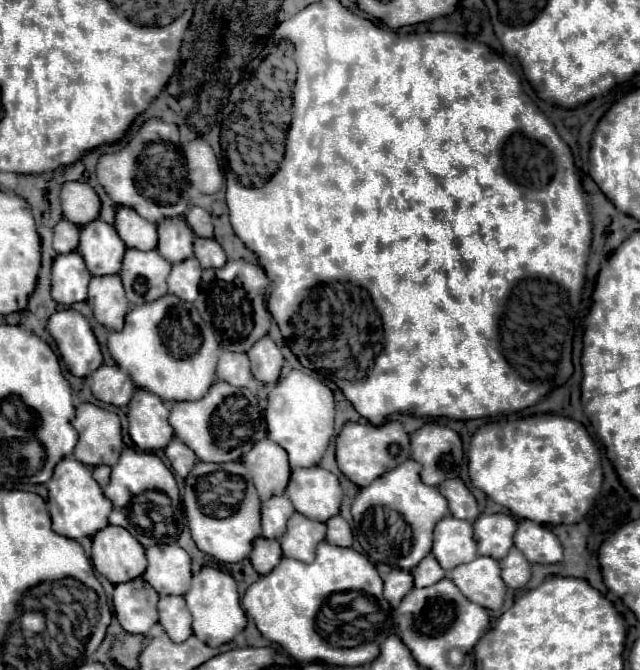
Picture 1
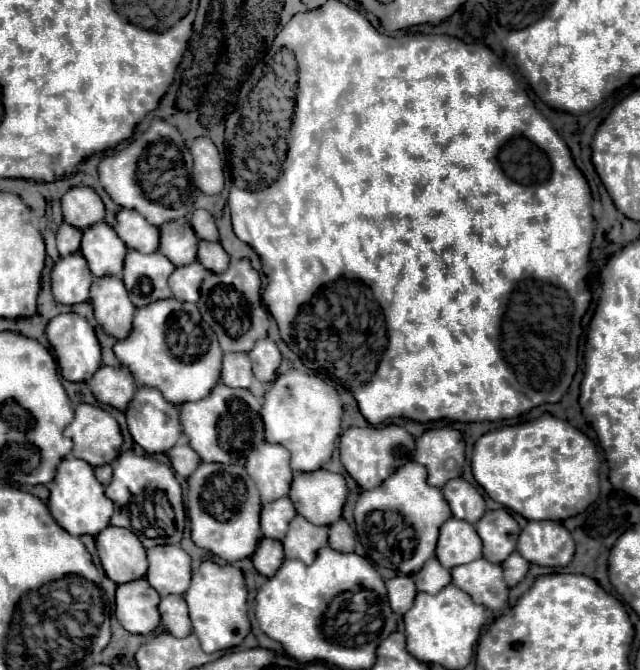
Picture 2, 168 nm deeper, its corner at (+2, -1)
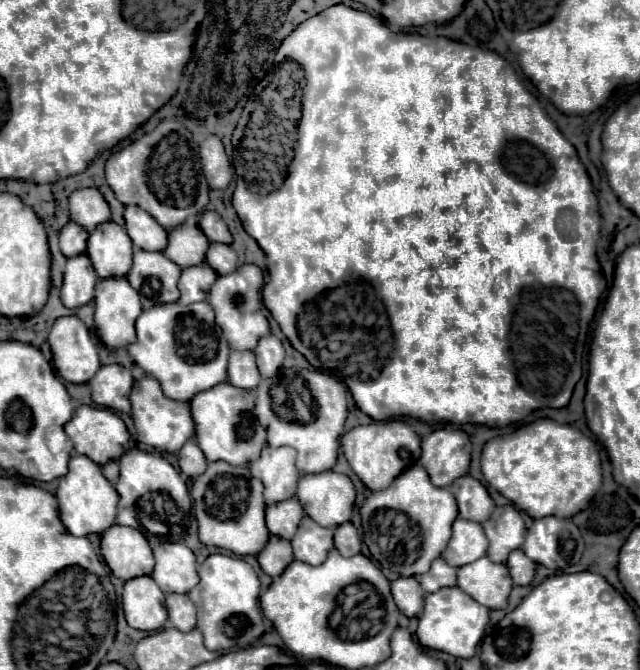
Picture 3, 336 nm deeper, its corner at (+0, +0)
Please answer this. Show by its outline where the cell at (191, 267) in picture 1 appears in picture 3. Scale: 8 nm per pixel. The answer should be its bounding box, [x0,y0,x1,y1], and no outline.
[178,264,218,304]

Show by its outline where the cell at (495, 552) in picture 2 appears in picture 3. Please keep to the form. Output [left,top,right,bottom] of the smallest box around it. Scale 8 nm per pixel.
[482,504,526,562]

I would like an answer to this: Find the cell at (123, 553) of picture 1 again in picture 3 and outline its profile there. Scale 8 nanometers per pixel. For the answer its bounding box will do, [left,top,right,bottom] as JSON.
[102,526,154,580]

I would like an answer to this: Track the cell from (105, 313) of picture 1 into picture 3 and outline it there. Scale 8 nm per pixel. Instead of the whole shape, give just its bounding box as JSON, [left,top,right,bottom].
[94,278,142,352]

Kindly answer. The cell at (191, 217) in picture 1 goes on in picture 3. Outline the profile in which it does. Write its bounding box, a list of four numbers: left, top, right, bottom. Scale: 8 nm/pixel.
[200,210,232,244]

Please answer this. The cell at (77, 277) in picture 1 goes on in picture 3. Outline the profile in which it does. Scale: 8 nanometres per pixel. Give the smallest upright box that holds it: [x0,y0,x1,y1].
[62,254,98,308]

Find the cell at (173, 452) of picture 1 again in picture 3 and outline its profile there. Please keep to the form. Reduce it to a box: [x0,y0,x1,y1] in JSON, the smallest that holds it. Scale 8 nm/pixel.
[178,438,208,478]

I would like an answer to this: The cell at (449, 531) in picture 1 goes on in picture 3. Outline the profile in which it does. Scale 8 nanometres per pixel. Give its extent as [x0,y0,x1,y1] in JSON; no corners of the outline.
[442,518,488,568]

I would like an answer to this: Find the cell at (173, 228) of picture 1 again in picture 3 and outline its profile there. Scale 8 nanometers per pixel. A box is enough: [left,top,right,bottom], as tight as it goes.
[164,220,210,268]

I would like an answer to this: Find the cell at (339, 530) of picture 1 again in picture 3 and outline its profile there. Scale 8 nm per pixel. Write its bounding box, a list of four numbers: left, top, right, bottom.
[334,522,362,556]

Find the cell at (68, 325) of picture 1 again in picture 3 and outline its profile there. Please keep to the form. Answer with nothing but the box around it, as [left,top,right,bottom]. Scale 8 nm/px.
[48,316,100,384]

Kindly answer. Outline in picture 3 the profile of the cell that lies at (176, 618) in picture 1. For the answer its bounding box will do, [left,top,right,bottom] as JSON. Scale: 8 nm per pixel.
[168,594,196,632]

